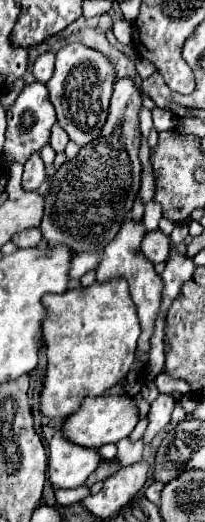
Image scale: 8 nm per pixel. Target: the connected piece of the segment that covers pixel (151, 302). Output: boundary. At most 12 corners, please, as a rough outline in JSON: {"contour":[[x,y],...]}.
{"contour":[[125,219],[97,281],[123,277],[137,305],[137,355],[149,351],[163,281],[141,255],[143,219]]}

